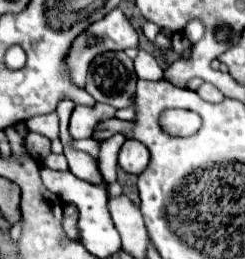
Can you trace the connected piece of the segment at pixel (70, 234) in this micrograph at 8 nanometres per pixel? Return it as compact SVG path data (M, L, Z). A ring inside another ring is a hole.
M65 203L63 205L63 231L67 235L67 239L71 241L79 241L79 229L77 229L77 207L73 203Z

